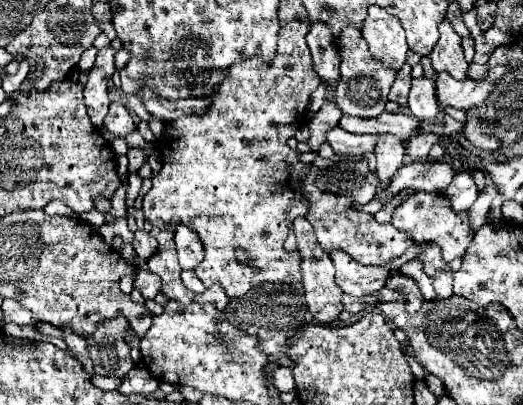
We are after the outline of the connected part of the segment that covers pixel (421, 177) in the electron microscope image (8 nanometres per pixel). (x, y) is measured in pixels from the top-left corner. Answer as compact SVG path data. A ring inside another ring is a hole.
M426 160L426 162L412 162L408 166L402 166L398 170L398 176L394 176L394 184L390 184L390 188L386 188L386 194L382 196L388 198L392 194L398 194L404 188L422 188L426 192L444 192L444 188L450 184L454 176L454 170L450 164L446 162L434 162L434 160Z

